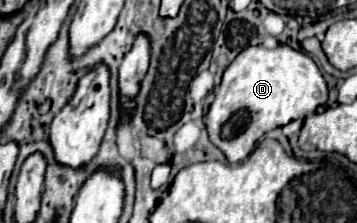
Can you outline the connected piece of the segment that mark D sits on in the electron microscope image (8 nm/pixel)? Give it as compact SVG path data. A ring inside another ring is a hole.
M278 44L272 50L264 46L248 46L224 70L208 110L206 128L212 144L224 152L228 162L236 164L254 150L256 142L268 130L284 126L296 118L306 118L306 114L326 104L326 100L326 82L308 54L294 50L288 44Z

